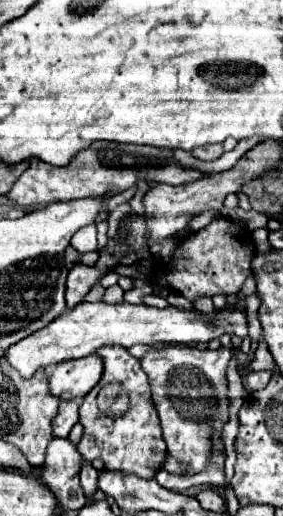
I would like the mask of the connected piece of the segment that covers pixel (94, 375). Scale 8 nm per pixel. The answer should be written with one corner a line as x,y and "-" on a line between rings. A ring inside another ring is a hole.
88,355
84,359
68,363
58,363
48,377
50,395
64,401
80,399
100,381
100,375
102,359
96,355

